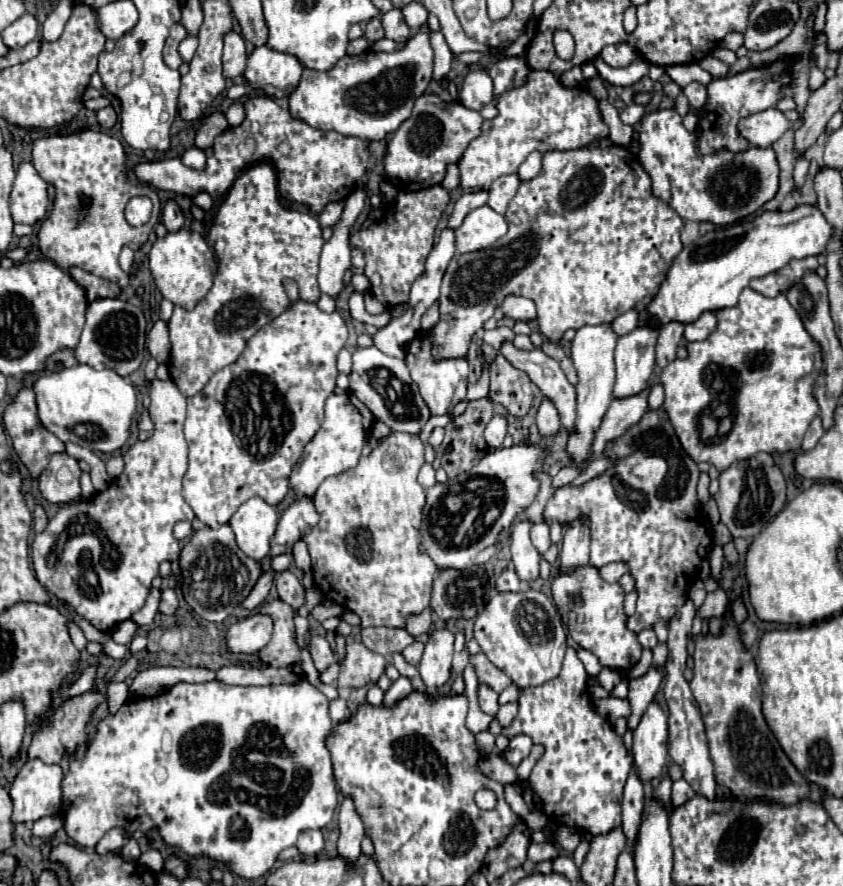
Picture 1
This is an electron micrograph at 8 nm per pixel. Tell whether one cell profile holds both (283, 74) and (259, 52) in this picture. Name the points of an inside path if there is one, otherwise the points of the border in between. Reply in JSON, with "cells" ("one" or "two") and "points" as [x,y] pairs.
{"cells":"one","points":[[272,80]]}

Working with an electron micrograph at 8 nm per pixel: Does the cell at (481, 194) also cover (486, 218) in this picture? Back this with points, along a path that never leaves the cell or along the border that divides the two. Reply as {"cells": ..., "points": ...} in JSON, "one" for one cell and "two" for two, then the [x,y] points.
{"cells":"two","points":[[455,230],[462,224],[462,221],[470,211],[487,204]]}

